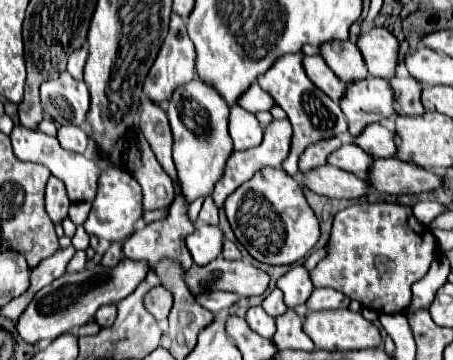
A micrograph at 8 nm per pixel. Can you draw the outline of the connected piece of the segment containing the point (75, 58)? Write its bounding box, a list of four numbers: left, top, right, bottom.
[68,46,88,80]

